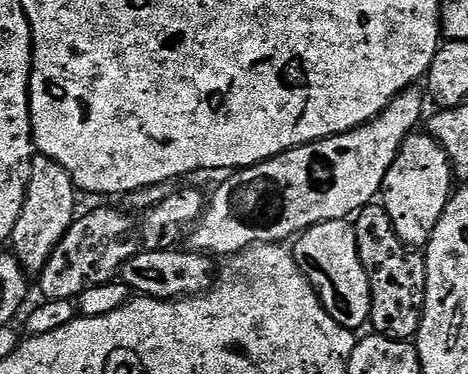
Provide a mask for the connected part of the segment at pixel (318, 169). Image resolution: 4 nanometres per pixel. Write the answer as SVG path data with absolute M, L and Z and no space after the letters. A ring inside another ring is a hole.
M408 88L401 91L372 122L366 122L363 126L332 138L322 138L316 142L286 150L283 154L258 162L256 166L245 166L242 170L234 171L230 176L224 177L227 179L216 188L215 195L213 193L210 195L206 210L203 211L198 222L191 227L190 249L208 256L216 256L215 254L238 256L248 246L265 242L283 244L288 241L286 238L294 239L303 231L308 230L310 226L329 220L350 219L365 207L372 205L380 197L385 176L393 160L397 160L403 142L410 134L416 133L418 126L415 125L423 118L424 91L420 90ZM271 190L275 193L276 204L279 205L279 222L254 222L251 218L239 218L239 214L255 214L258 210L265 209Z

